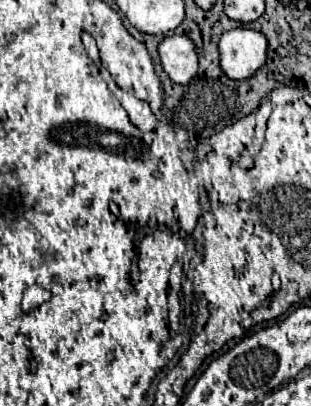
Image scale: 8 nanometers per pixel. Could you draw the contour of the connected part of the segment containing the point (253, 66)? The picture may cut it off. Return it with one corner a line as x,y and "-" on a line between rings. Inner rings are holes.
233,28
223,32
219,40
221,70
231,80
251,78
267,60
267,40
261,32

